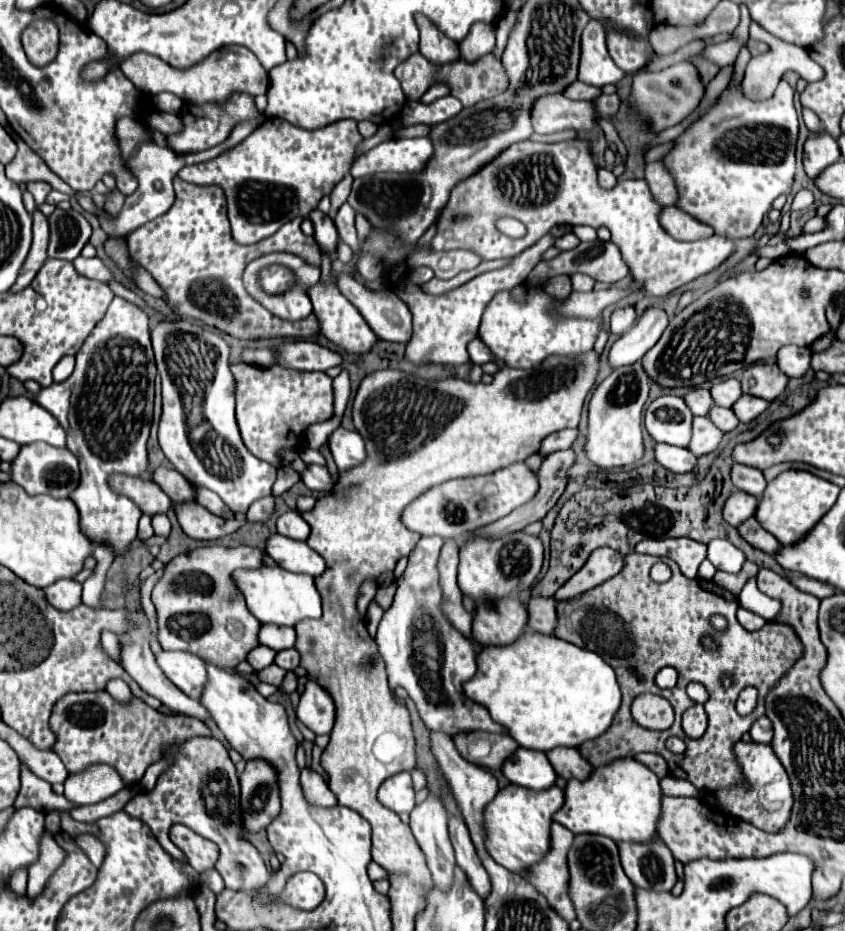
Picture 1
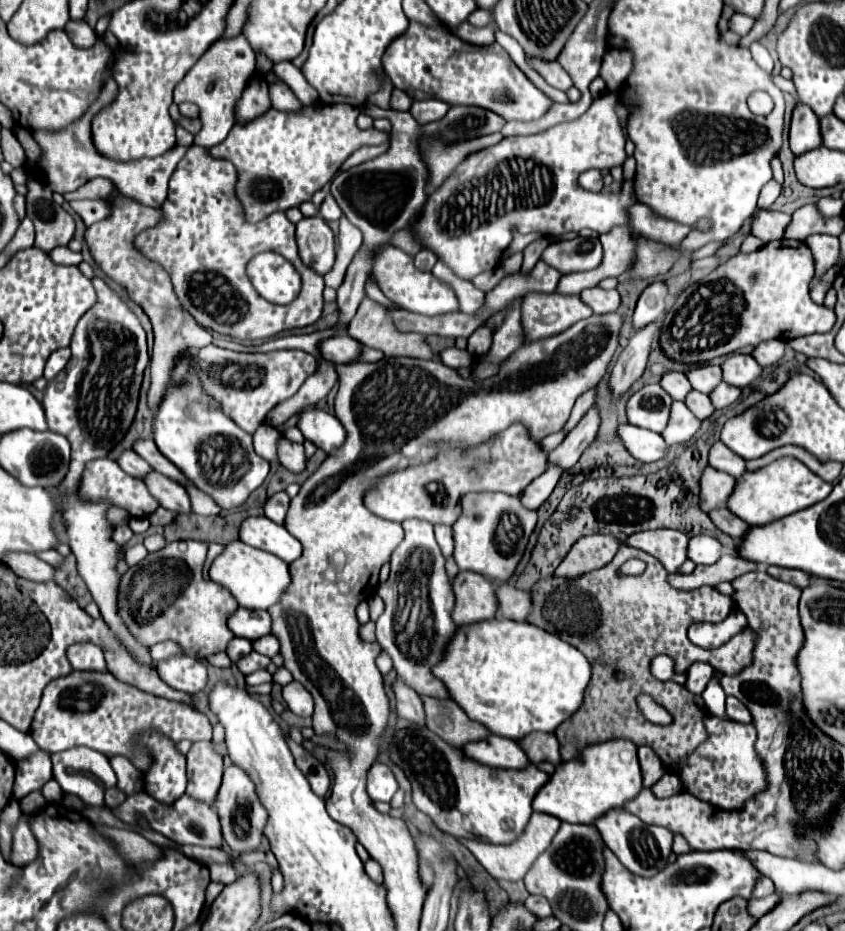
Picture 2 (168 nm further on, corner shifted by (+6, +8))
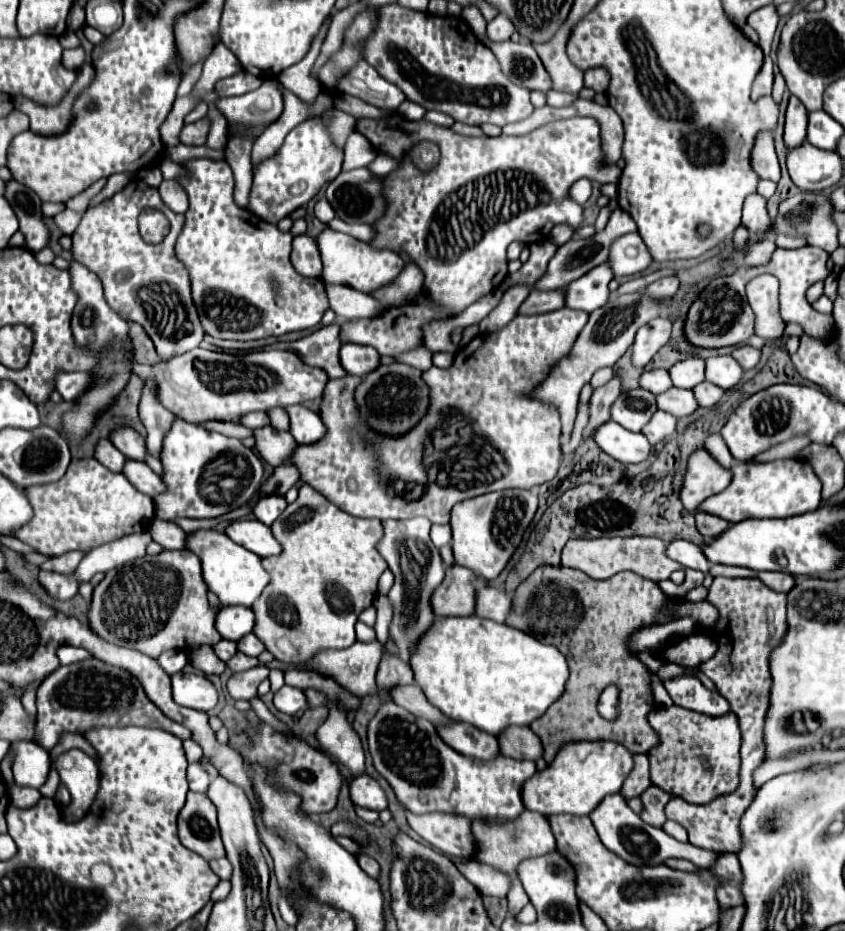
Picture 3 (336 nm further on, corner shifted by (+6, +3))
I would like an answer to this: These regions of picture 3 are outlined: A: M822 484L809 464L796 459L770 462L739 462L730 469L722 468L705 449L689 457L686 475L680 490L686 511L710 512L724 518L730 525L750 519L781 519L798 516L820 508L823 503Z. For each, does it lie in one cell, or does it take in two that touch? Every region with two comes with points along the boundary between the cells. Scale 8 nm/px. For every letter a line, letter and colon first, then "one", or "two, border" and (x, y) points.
A: two, border (730, 469), (732, 477), (728, 486), (705, 499), (700, 504), (700, 508)

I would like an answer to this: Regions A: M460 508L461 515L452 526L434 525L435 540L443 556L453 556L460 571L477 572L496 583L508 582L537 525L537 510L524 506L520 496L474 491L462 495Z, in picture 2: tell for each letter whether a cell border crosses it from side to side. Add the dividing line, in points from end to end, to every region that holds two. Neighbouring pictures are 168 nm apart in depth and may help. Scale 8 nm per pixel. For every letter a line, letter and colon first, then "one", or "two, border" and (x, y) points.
A: two, border (452, 526), (452, 541), (452, 555)

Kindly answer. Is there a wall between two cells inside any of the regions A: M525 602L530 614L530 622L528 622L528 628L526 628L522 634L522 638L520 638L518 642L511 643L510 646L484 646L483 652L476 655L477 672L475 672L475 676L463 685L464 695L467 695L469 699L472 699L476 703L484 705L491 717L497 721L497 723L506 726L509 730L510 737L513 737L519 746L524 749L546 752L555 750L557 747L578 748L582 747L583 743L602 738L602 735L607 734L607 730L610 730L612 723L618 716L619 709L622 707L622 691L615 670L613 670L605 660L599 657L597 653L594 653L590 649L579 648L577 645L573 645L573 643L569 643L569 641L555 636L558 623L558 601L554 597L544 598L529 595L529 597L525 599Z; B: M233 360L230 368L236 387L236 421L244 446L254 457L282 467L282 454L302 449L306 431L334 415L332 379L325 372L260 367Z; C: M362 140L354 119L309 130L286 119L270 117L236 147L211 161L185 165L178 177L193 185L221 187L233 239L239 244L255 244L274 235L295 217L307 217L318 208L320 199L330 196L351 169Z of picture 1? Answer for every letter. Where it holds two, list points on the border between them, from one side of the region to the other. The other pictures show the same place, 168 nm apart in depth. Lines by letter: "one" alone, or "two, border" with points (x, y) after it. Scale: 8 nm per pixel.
A: two, border (527, 628), (541, 633), (554, 636)
B: one
C: one

